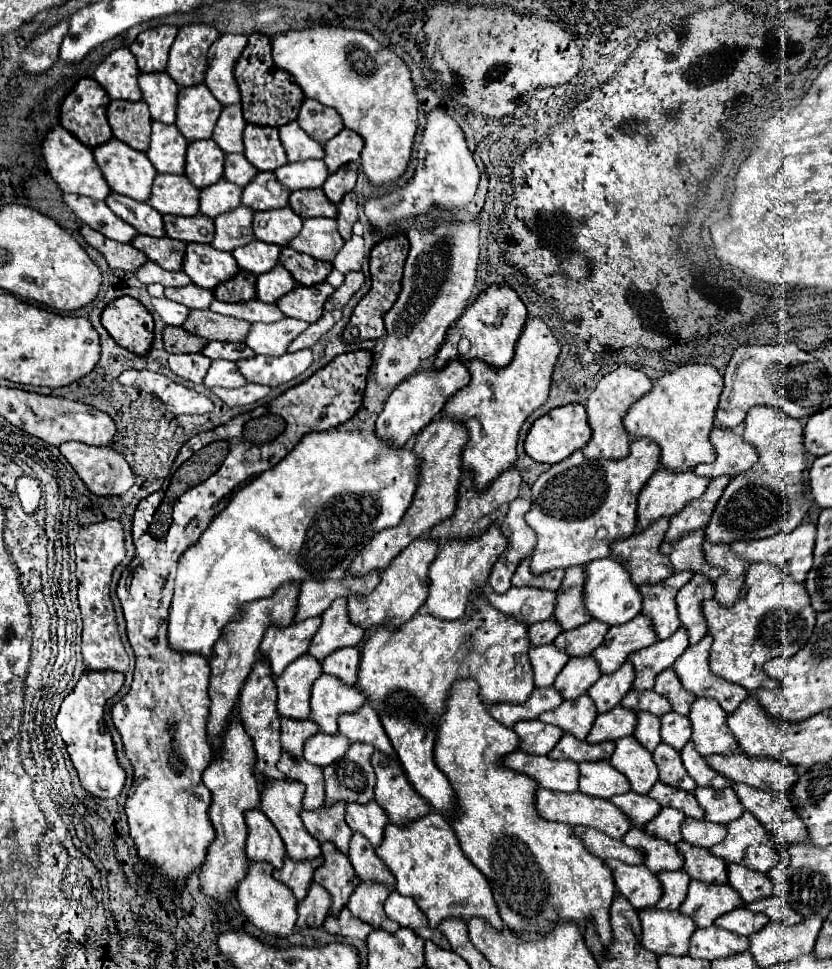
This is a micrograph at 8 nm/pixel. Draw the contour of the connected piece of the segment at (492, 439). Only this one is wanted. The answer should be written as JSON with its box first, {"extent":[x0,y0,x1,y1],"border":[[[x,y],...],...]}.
{"extent":[443,318,561,490],"border":[[[529,318],[515,344],[511,364],[491,368],[483,360],[467,362],[471,382],[447,400],[443,414],[459,418],[469,428],[469,442],[463,448],[463,468],[473,472],[473,482],[479,490],[513,466],[519,430],[529,414],[547,402],[551,374],[559,352],[561,344],[553,336],[551,328],[547,328],[541,318]]]}

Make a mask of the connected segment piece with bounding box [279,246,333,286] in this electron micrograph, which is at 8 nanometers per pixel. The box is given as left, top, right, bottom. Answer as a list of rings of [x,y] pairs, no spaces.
[[[289,246],[281,248],[279,264],[283,264],[293,274],[293,278],[303,286],[313,286],[313,284],[325,282],[329,272],[333,270],[331,262],[323,262],[323,260],[315,260],[307,254],[299,254]]]

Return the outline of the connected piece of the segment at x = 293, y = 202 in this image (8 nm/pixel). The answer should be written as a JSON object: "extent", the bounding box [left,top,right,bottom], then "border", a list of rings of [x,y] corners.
{"extent":[289,190,337,220],"border":[[[295,190],[289,198],[289,206],[303,220],[315,216],[337,216],[337,206],[323,194],[323,190]]]}

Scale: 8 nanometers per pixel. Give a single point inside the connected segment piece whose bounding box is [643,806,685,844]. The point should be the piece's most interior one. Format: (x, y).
(666, 824)

